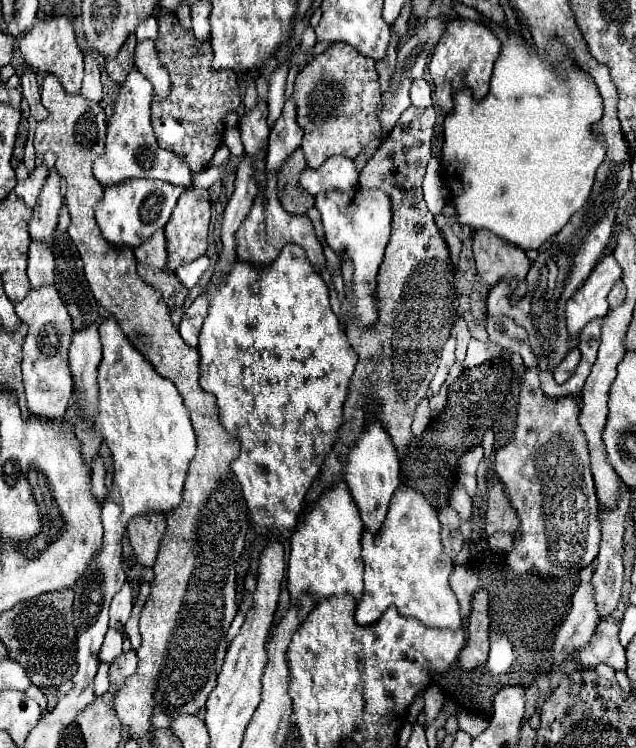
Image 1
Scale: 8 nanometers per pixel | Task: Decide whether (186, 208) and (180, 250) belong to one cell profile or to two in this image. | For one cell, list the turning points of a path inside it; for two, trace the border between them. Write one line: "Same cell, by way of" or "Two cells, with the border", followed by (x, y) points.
Same cell, by way of (181, 250)

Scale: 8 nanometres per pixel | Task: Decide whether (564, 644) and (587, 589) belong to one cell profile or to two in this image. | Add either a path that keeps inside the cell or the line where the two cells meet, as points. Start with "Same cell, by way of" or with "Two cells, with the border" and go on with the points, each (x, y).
Same cell, by way of (576, 617)

